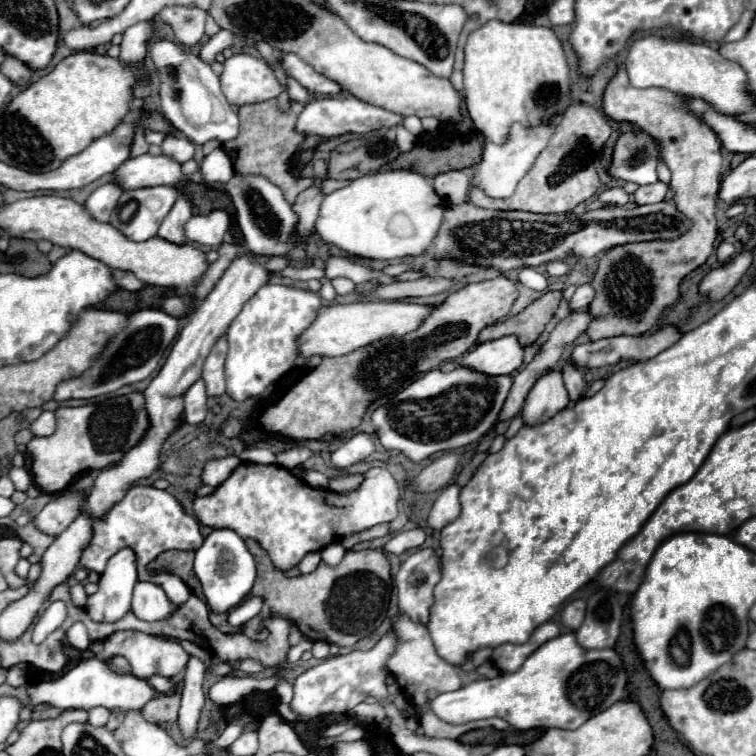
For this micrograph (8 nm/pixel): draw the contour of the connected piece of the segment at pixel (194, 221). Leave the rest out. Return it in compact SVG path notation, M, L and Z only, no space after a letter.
M213 210L207 216L193 216L185 224L185 240L203 244L203 246L219 246L223 242L225 232L229 230L229 216L223 210Z

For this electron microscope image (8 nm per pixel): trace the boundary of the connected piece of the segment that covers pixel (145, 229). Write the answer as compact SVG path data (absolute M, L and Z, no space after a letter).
M149 186L127 190L111 214L111 224L131 240L149 240L175 204L179 192L173 186Z

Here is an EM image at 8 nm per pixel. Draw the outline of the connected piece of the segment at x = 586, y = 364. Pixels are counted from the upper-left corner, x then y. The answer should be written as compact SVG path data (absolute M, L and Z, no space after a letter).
M669 326L649 336L615 336L597 342L577 344L569 362L577 368L601 368L619 360L649 360L667 350L681 338L679 330Z

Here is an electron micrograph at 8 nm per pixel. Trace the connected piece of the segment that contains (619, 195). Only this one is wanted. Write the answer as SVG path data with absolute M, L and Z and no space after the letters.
M609 188L609 190L601 192L601 194L597 196L597 200L599 200L603 206L611 206L611 204L615 204L615 206L625 206L625 204L629 202L629 196L627 196L621 188Z

